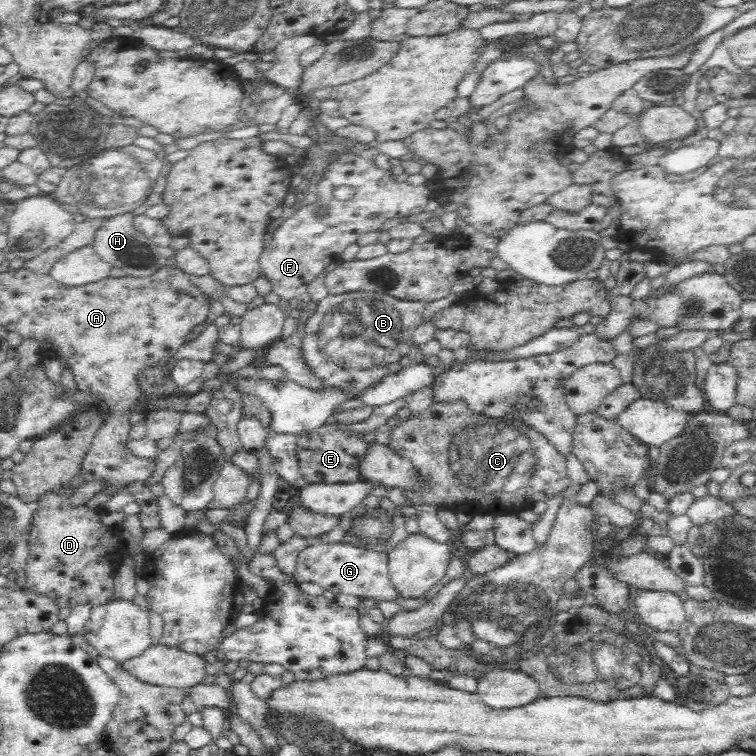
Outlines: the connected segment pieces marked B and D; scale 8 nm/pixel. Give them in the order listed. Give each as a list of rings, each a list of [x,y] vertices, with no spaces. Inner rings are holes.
[[[450,293],[432,302],[414,302],[394,298],[390,294],[328,295],[317,304],[316,312],[306,321],[301,338],[304,364],[320,378],[322,386],[342,389],[350,398],[357,398],[363,390],[388,374],[388,364],[407,356],[414,346],[413,334],[423,323],[468,293]]]
[[[60,488],[44,491],[41,498],[36,502],[37,510],[32,514],[32,522],[28,526],[28,550],[25,588],[31,592],[44,594],[52,599],[59,608],[76,608],[78,604],[88,602],[90,608],[103,605],[114,600],[115,585],[113,576],[116,568],[120,566],[121,559],[126,557],[126,546],[123,537],[123,527],[104,526],[104,510],[96,509],[96,506],[80,506],[77,508],[70,505],[69,496],[64,498],[57,492]]]

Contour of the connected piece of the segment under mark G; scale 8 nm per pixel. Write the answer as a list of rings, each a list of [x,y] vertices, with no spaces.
[[[318,541],[300,552],[296,564],[295,580],[300,584],[312,582],[318,584],[323,591],[335,595],[346,594],[358,598],[374,598],[375,601],[394,602],[399,597],[390,581],[388,573],[388,556],[386,553],[375,552],[346,543],[325,544]]]

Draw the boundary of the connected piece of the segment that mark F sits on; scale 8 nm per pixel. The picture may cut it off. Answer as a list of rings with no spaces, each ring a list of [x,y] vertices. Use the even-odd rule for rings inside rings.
[[[342,154],[326,170],[318,184],[318,200],[302,210],[296,210],[292,218],[286,218],[282,224],[272,227],[272,240],[265,244],[259,256],[259,265],[272,285],[272,290],[286,300],[291,308],[304,310],[311,302],[308,286],[323,273],[324,268],[334,260],[340,260],[334,254],[342,254],[344,249],[355,243],[358,236],[378,231],[388,218],[402,218],[424,211],[432,192],[423,183],[398,181],[392,172],[384,172],[354,154]],[[340,186],[354,188],[355,194],[347,200],[339,201],[332,192]]]

